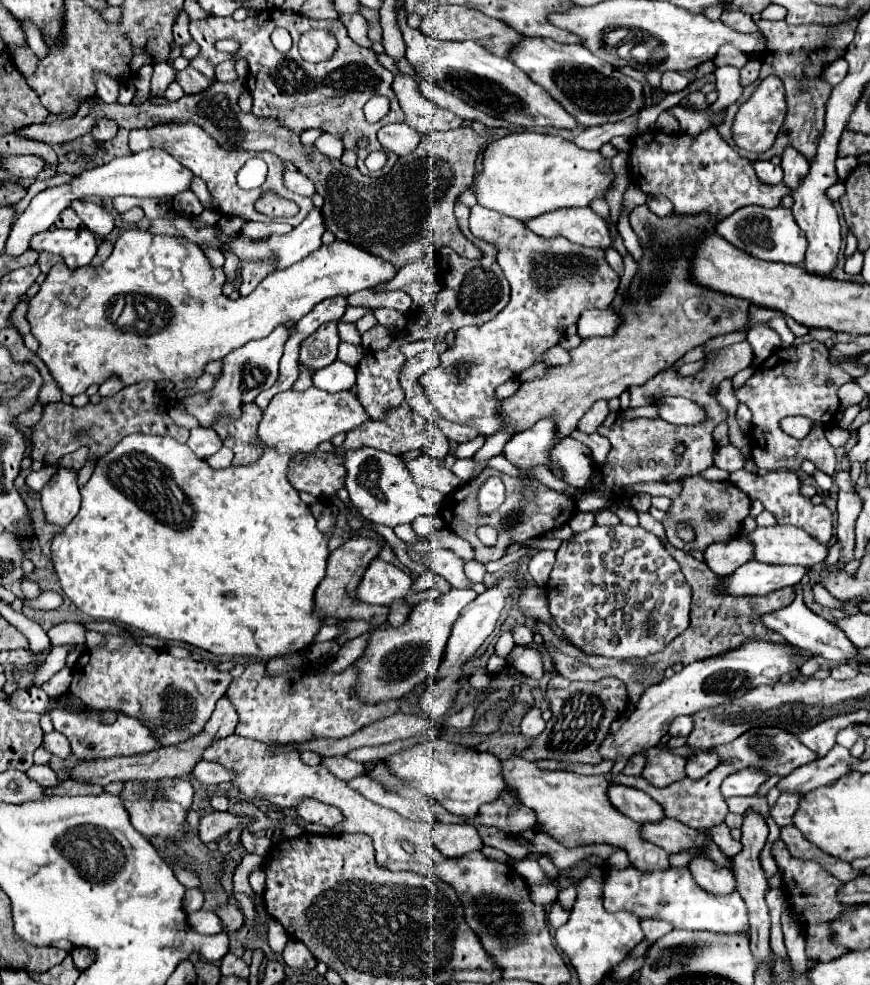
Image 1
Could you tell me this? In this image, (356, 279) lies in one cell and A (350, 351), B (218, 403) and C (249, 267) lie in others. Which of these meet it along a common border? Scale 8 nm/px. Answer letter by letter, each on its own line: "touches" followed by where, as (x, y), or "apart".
A: apart
B: touches (256, 339)
C: touches (259, 283)

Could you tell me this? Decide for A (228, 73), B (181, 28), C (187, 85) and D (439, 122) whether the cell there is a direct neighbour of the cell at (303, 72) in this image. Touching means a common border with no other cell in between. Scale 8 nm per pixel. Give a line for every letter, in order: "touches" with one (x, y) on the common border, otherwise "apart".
A: touches (219, 63)
B: touches (189, 32)
C: touches (201, 72)
D: touches (398, 100)

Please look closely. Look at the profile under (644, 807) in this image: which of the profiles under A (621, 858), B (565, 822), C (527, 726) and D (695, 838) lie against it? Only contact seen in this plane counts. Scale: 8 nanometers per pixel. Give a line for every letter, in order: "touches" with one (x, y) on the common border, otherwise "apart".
A: apart
B: touches (618, 809)
C: apart
D: touches (654, 821)

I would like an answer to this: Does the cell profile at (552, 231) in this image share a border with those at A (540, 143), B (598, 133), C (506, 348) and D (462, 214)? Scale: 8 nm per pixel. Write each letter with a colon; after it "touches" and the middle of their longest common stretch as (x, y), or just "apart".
A: touches (557, 209)
B: apart
C: touches (563, 237)
D: apart

